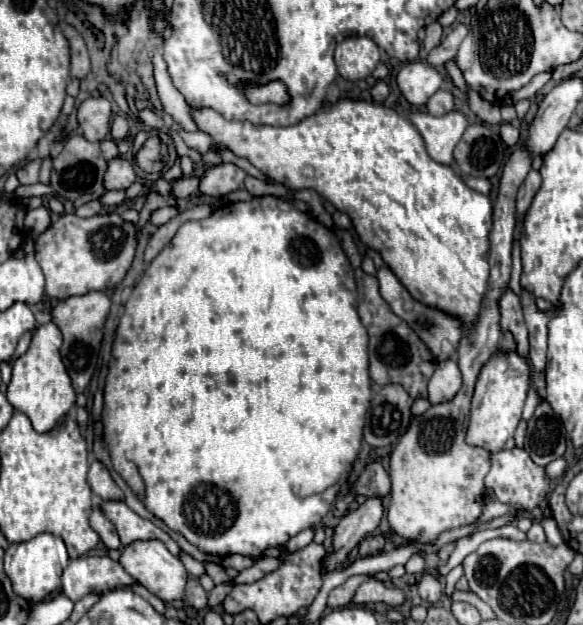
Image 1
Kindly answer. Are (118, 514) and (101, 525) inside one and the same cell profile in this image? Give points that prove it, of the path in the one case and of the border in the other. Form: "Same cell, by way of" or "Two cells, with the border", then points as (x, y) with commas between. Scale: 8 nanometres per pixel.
Two cells, with the border (99, 507), (102, 510), (102, 513), (105, 515), (105, 518), (108, 518), (113, 523), (113, 526), (116, 528), (117, 534), (121, 539), (122, 547)

